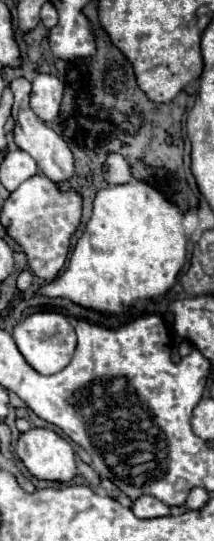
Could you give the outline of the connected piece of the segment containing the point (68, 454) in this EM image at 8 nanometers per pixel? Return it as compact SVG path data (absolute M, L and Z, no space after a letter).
M34 427L22 433L16 455L36 479L68 483L76 475L72 445L52 429Z

